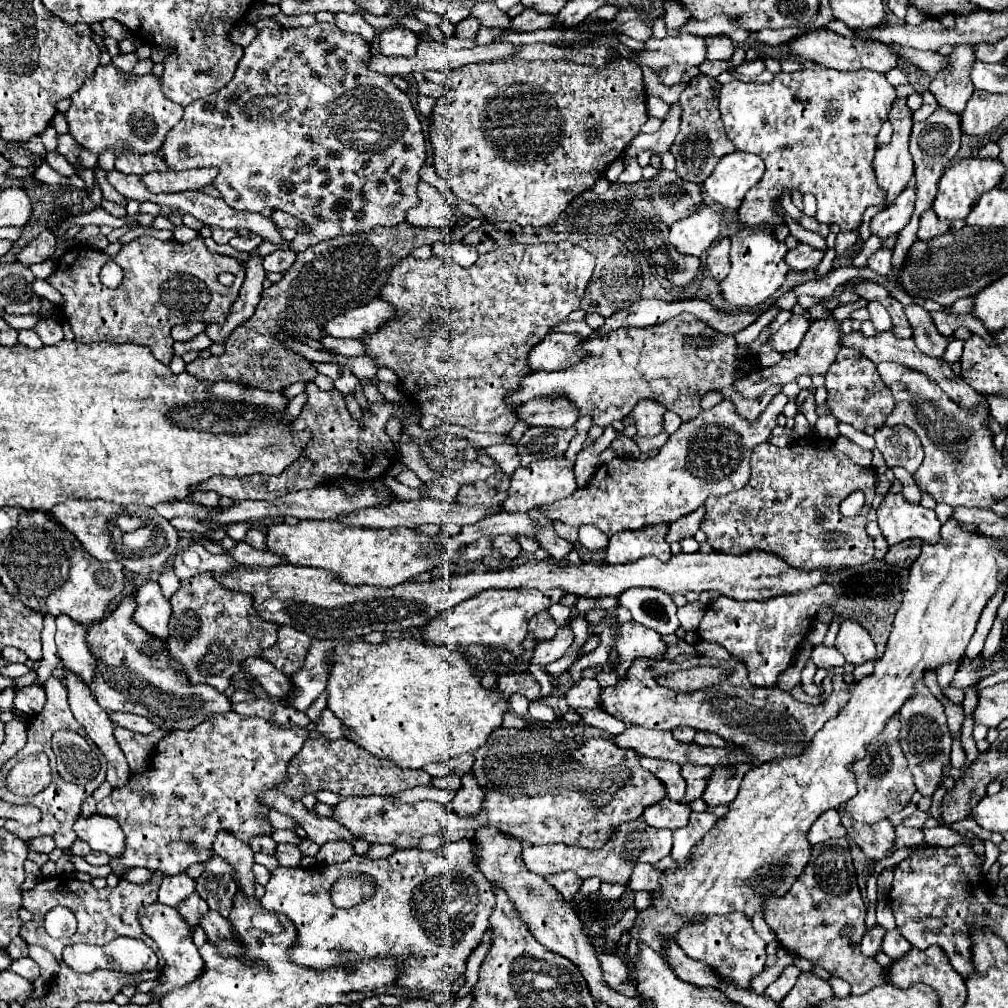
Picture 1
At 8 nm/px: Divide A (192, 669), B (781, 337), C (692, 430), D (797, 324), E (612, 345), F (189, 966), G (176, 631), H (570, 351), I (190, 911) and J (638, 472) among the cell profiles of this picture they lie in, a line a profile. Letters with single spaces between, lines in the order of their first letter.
A G
B D
C J
E
F
H
I

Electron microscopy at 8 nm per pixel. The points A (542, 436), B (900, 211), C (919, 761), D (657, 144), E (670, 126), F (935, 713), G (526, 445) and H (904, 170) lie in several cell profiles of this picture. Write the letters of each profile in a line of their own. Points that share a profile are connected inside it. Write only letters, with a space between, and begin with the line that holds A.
A G
B
C F
D E
H

